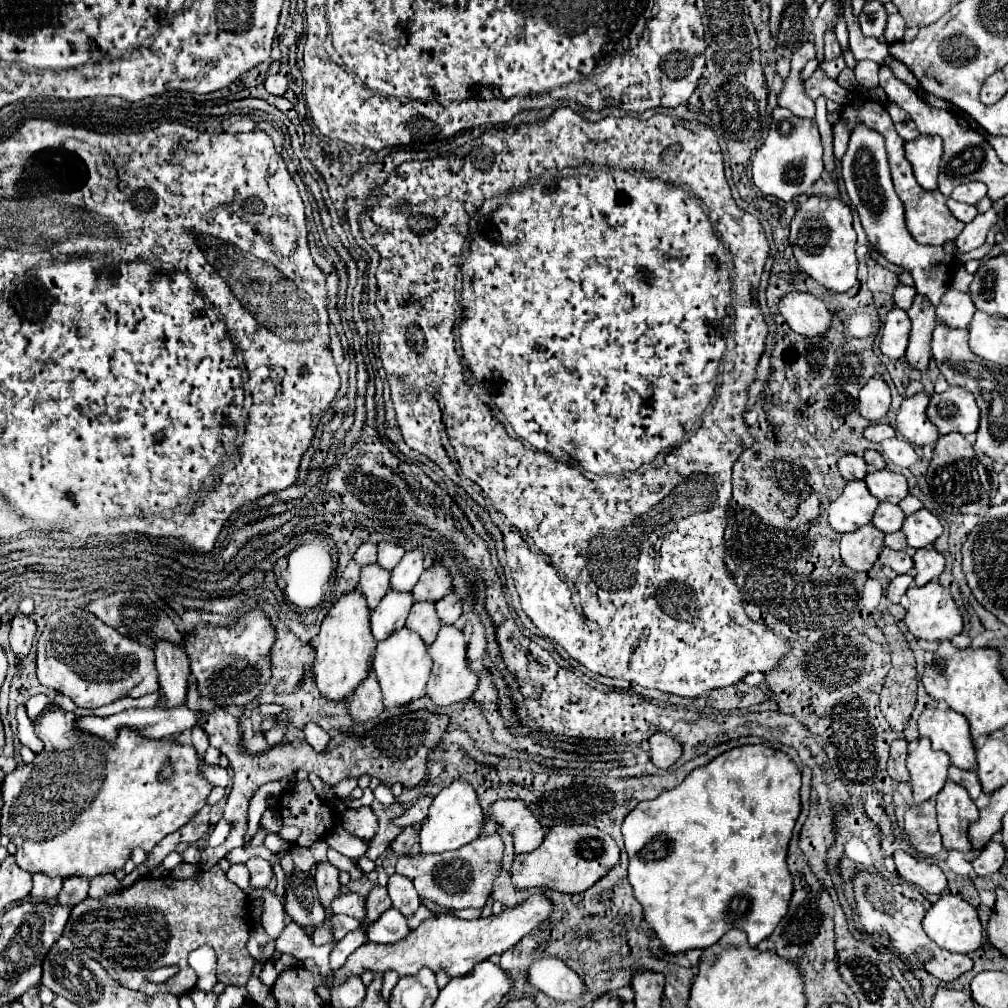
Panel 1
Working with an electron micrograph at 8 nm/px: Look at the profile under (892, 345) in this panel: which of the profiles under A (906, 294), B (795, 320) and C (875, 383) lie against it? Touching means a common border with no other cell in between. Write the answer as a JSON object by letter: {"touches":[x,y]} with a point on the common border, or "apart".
{"A":{"touches":[900,308]},"B":"apart","C":"apart"}

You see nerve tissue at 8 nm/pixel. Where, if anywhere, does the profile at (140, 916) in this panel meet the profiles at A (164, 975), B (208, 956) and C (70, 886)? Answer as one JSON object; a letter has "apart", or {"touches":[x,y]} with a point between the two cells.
{"A":{"touches":[162,981]},"B":{"touches":[193,968]},"C":{"touches":[80,903]}}

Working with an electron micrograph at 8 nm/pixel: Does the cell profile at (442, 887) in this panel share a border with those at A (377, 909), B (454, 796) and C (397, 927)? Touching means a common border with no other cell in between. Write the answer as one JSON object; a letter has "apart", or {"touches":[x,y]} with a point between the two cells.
{"A":"apart","B":{"touches":[449,850]},"C":"apart"}

